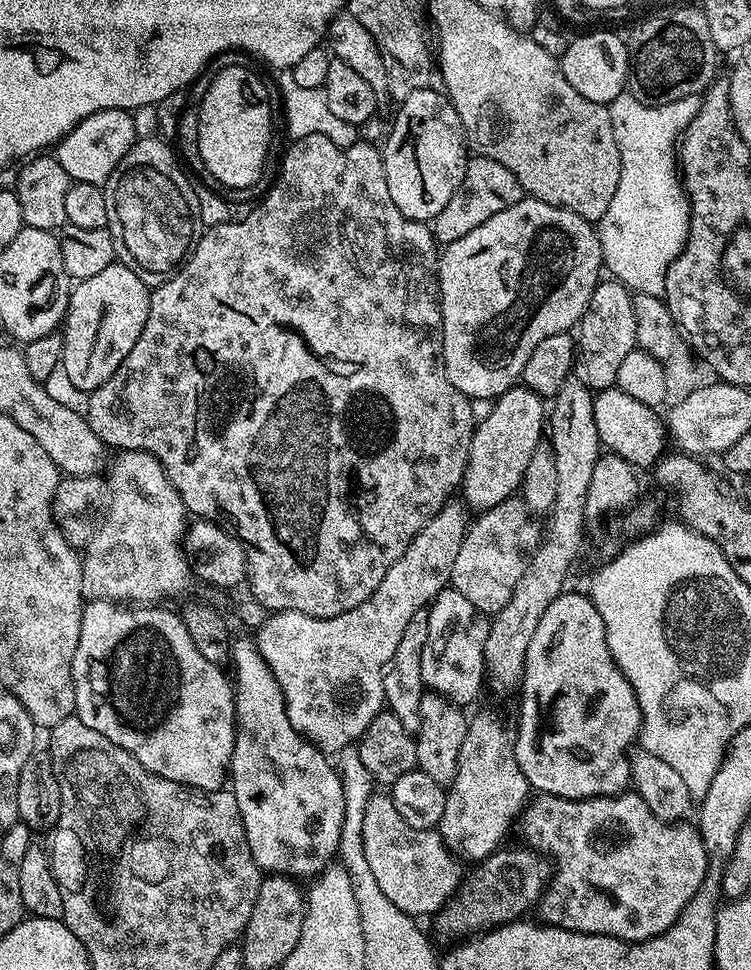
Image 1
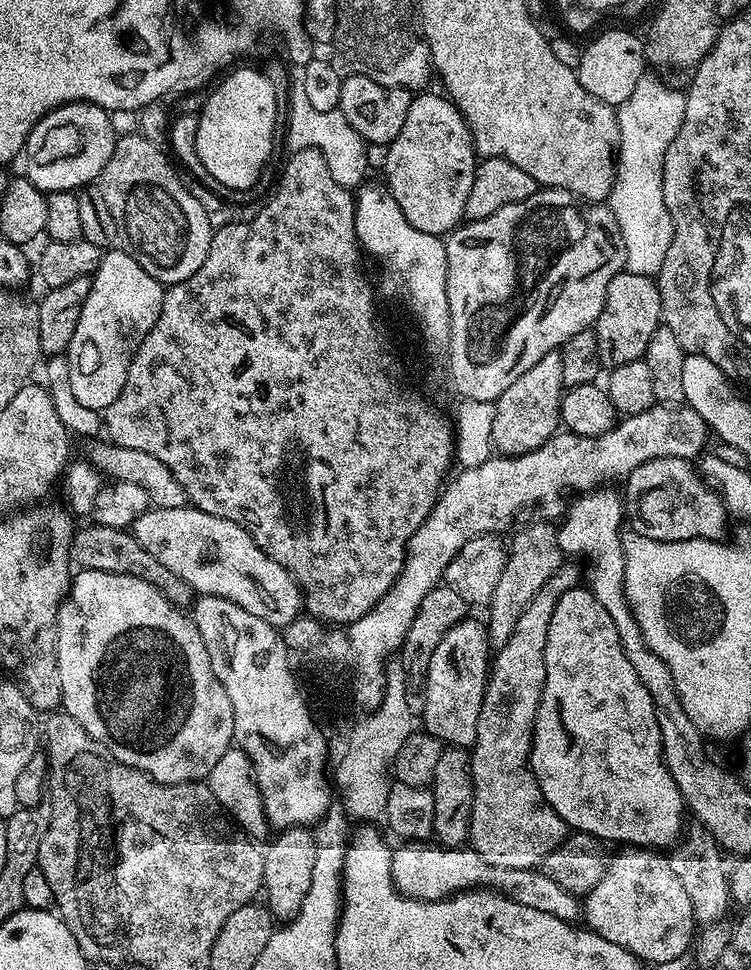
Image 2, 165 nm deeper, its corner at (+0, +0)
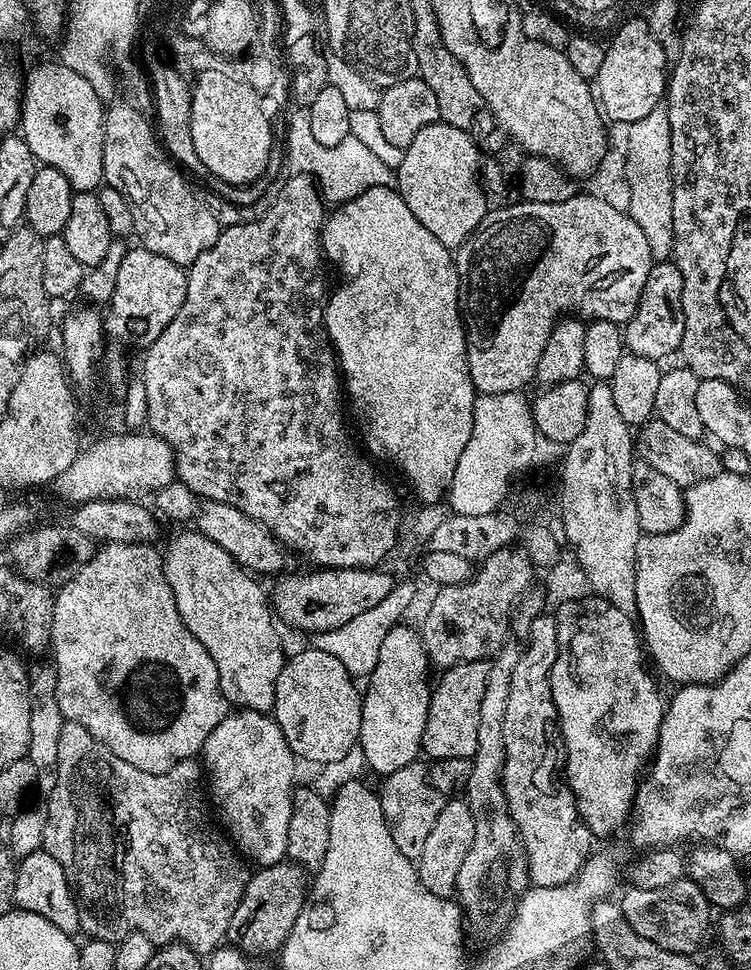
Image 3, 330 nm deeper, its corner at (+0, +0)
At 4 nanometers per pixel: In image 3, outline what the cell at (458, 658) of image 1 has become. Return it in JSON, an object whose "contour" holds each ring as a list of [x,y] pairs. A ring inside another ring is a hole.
{"contour":[[[464,658],[452,668],[443,669],[439,676],[440,681],[435,681],[430,710],[426,714],[426,730],[422,730],[420,746],[423,755],[428,755],[429,761],[442,758],[471,760],[478,750],[478,709],[482,707],[482,698],[486,695],[486,678],[490,678],[490,663],[484,658]]]}

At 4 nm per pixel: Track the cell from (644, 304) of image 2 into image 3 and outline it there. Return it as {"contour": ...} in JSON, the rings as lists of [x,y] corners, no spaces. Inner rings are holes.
{"contour":[[[674,262],[653,263],[650,278],[642,290],[637,309],[627,323],[623,325],[624,347],[633,356],[650,358],[657,362],[663,356],[679,353],[684,329],[682,314],[682,274]]]}

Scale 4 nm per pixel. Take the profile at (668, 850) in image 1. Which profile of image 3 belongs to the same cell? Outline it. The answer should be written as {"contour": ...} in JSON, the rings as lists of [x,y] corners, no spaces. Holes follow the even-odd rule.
{"contour":[[[687,878],[674,882],[670,886],[662,886],[662,890],[642,890],[629,887],[624,897],[619,897],[618,903],[626,922],[634,926],[642,938],[650,938],[662,950],[671,952],[695,953],[695,948],[704,940],[704,935],[710,932],[708,919],[714,915],[706,894],[699,886]]]}

